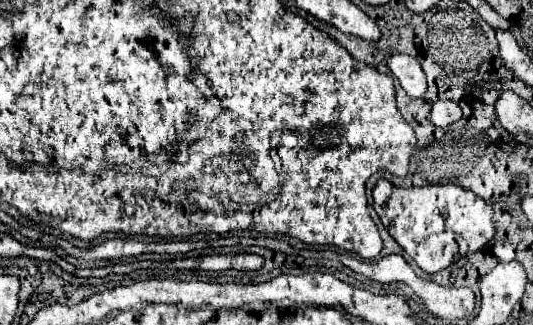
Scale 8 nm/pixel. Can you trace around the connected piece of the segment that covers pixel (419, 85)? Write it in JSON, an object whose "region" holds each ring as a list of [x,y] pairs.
{"region":[[[392,54],[388,58],[390,72],[398,78],[400,86],[412,98],[422,98],[426,92],[426,74],[416,58],[408,54]]]}

